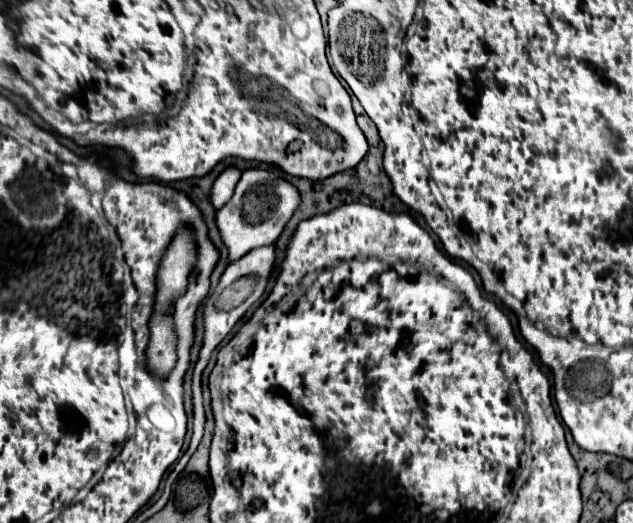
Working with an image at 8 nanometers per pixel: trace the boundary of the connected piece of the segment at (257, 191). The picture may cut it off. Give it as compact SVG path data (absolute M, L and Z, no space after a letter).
M274 168L246 170L236 184L234 196L226 202L222 210L216 212L216 226L220 232L220 240L228 252L228 264L240 260L240 256L246 256L248 252L252 252L252 248L274 244L286 222L298 208L300 194L280 176L282 174Z

